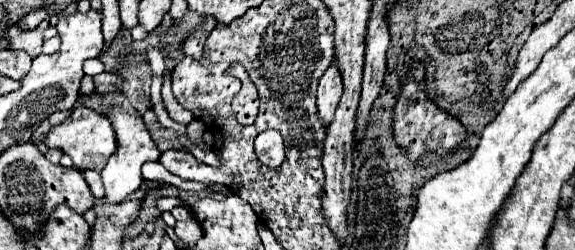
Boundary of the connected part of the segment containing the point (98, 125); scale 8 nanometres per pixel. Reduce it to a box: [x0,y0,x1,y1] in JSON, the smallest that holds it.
[41,105,117,171]

